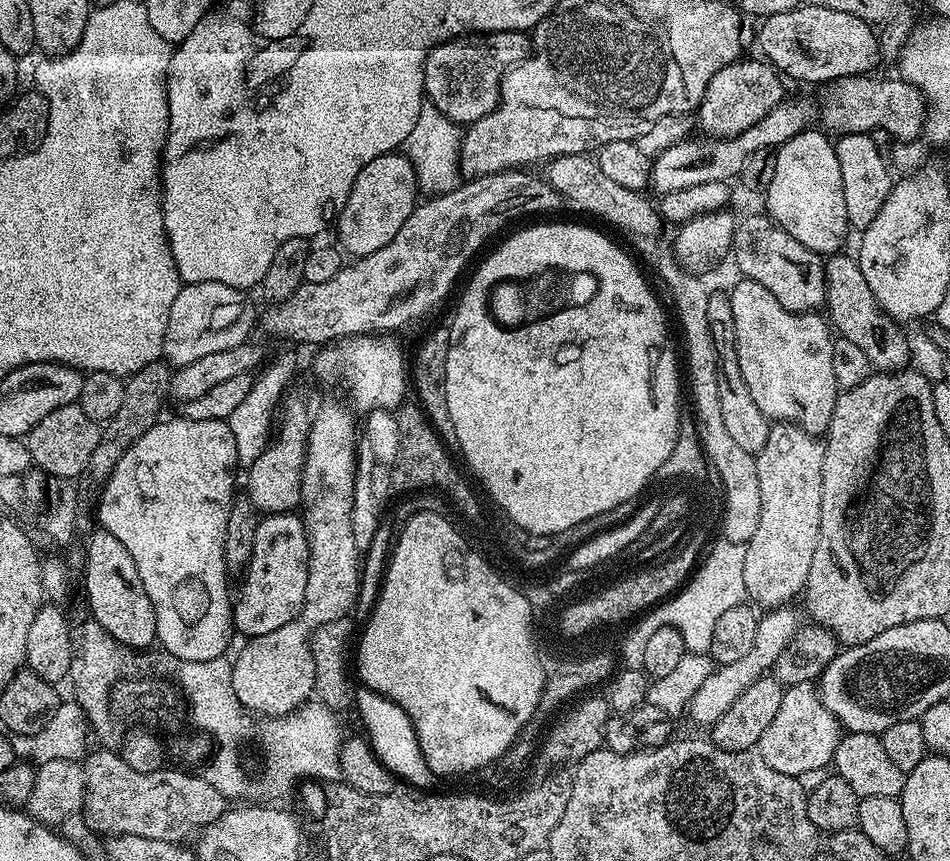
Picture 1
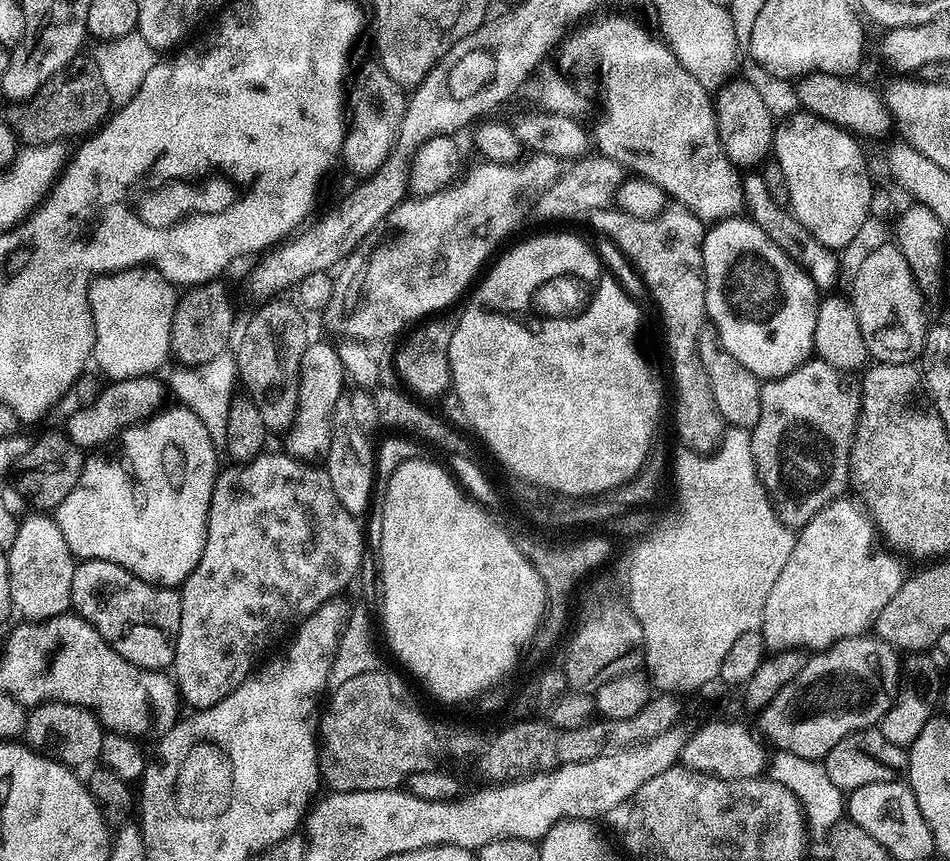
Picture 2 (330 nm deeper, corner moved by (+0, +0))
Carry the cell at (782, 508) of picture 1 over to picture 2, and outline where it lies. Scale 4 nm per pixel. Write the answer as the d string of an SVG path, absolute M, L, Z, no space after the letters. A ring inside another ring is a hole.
M810 358L798 366L798 370L790 370L790 374L782 378L763 381L760 393L762 414L750 430L752 457L762 486L771 496L772 503L778 506L783 519L802 526L814 514L818 514L818 510L841 499L845 495L844 487L849 487L850 450L860 417L860 386L855 379L850 378L849 373Z

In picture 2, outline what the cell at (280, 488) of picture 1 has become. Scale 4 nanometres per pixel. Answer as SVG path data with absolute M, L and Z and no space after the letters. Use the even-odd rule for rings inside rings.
M309 342L306 346L306 354L302 354L298 410L294 422L286 434L287 451L296 459L305 462L320 462L327 457L330 450L332 415L336 408L341 407L340 395L344 392L344 384L346 385L346 377L342 358L338 358L335 347L331 343L328 345Z

